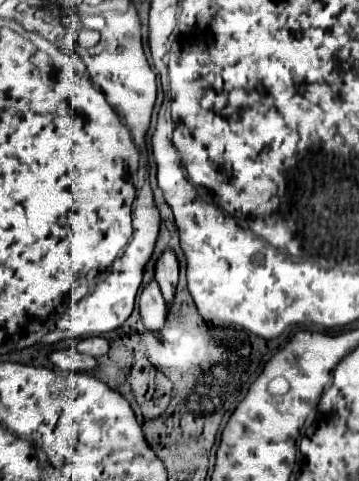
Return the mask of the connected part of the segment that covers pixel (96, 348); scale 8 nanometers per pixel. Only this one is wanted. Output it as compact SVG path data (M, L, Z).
M87 337L87 339L79 341L77 351L85 353L85 355L91 355L91 357L101 357L109 351L109 341L103 339L103 337Z

